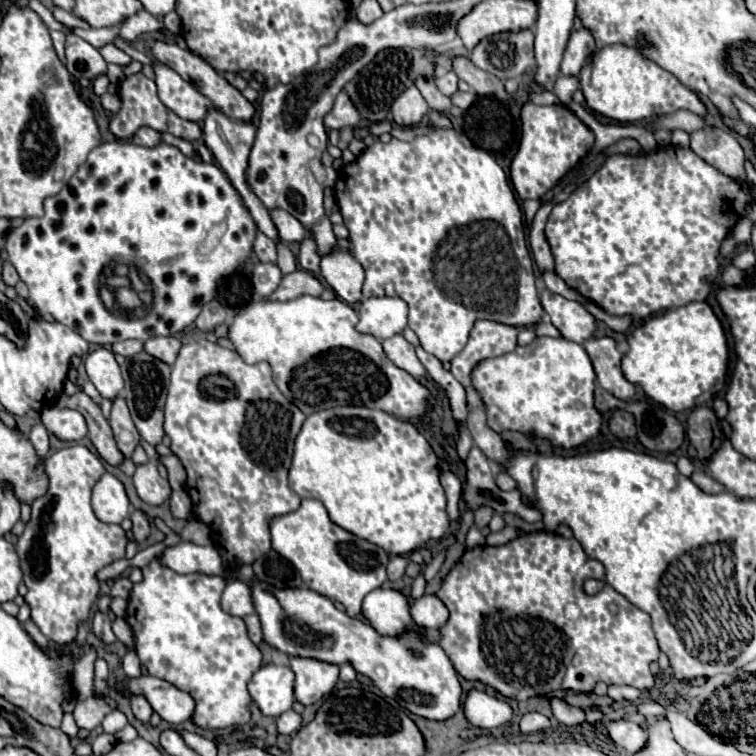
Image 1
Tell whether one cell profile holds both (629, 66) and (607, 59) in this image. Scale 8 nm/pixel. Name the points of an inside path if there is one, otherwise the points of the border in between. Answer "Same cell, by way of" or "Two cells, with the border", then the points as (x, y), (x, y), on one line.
Same cell, by way of (618, 65)

